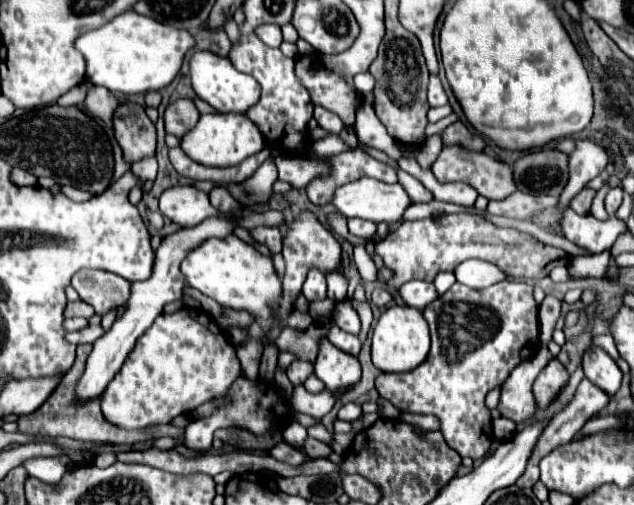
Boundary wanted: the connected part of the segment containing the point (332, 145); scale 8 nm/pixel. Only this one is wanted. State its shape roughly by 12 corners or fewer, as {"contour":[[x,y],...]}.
{"contour":[[338,135],[314,141],[310,151],[318,157],[338,155],[346,145]]}

